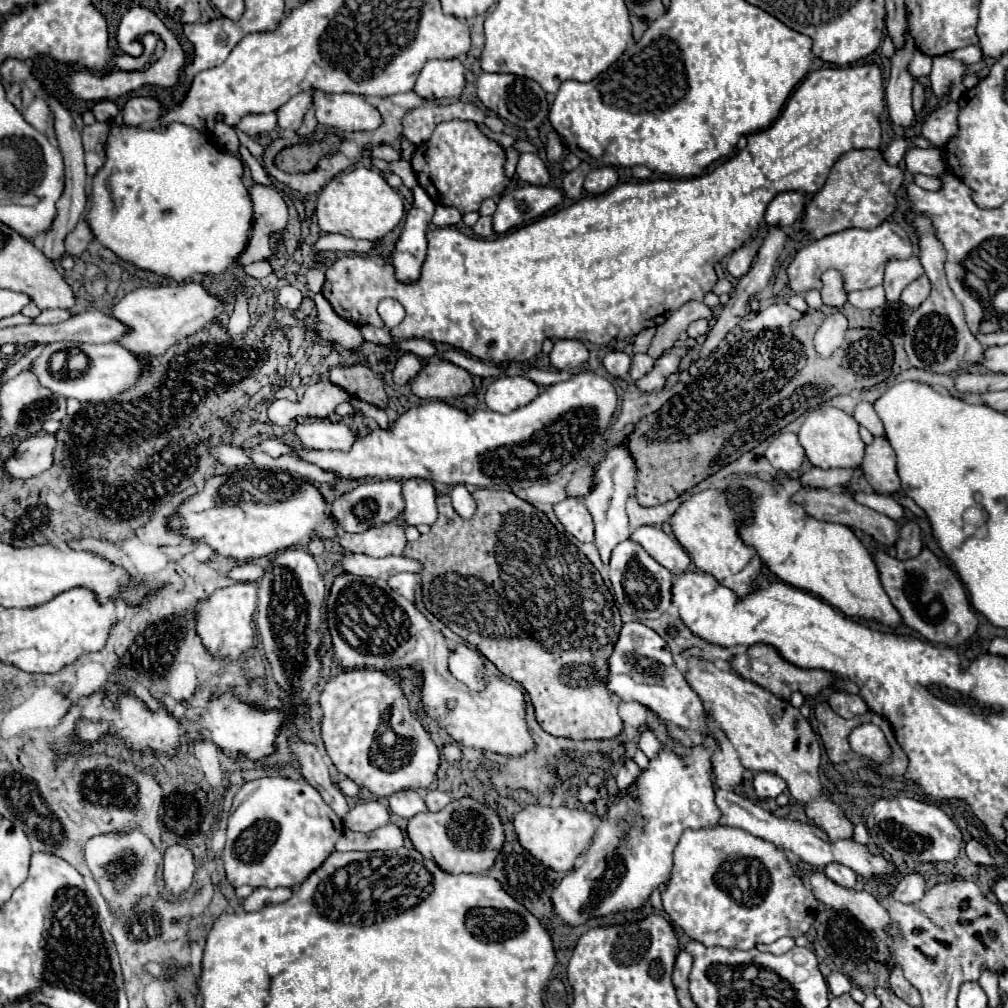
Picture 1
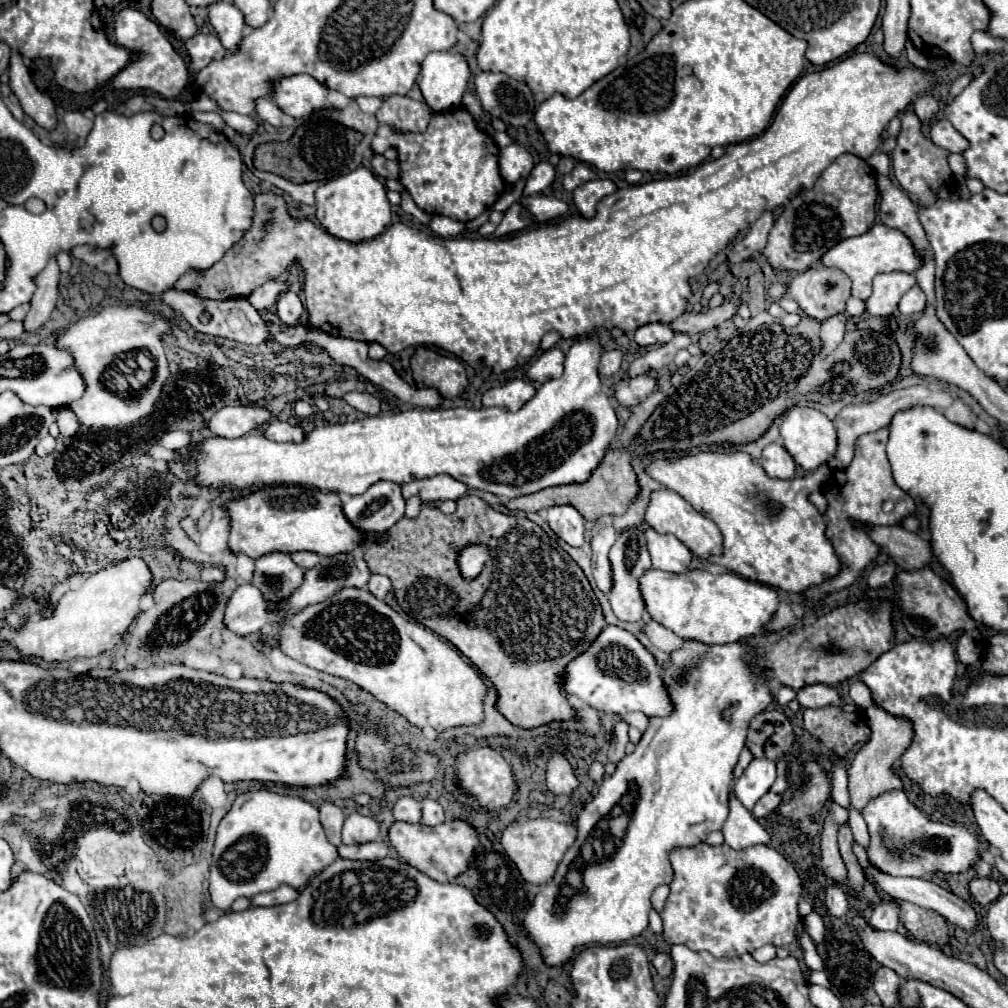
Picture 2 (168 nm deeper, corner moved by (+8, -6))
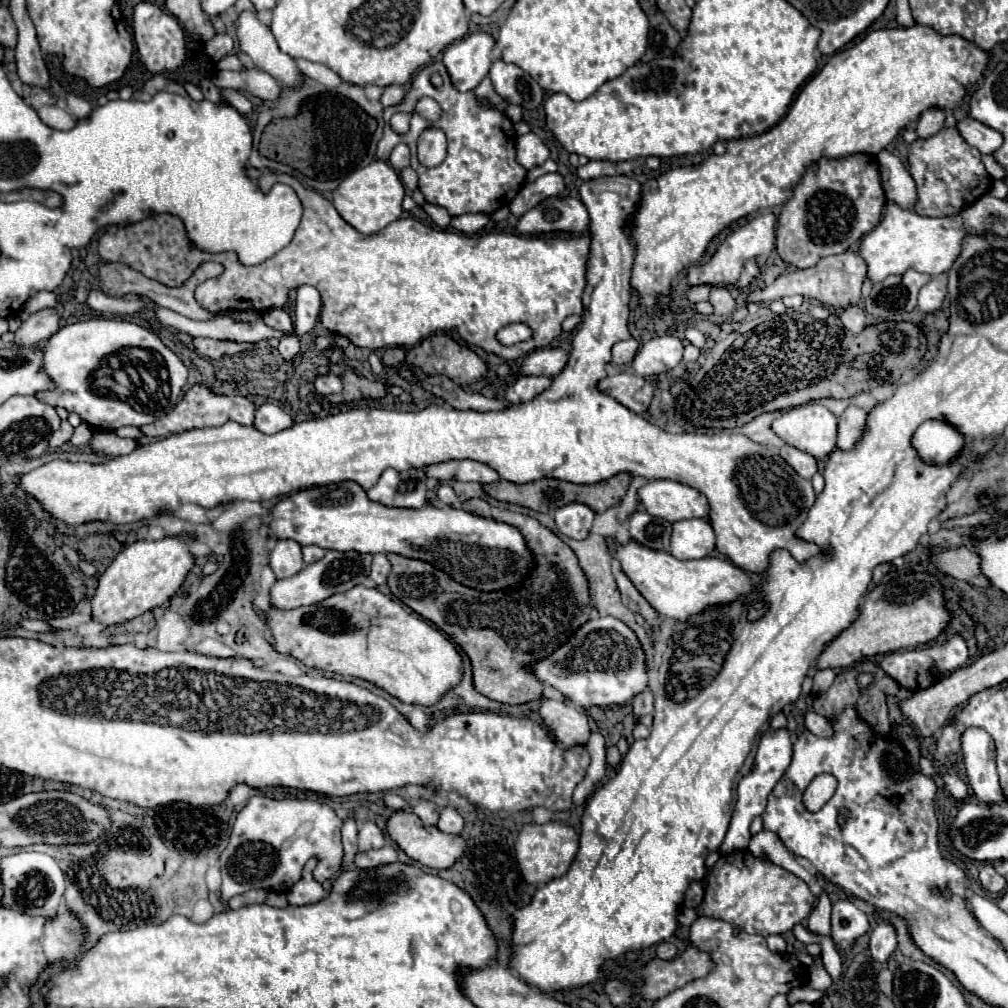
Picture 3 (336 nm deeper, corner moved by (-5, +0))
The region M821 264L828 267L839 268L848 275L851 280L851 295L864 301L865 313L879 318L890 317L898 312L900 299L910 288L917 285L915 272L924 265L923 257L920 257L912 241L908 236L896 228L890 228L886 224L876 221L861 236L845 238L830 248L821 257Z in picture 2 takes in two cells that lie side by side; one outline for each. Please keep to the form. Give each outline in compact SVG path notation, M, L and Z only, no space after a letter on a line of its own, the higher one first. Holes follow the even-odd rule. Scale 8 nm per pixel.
M876 221L861 236L845 238L830 248L821 257L820 263L824 266L839 268L847 274L851 280L851 295L866 301L872 294L876 275L895 271L915 273L924 265L924 260L904 232Z
M895 271L876 275L872 294L864 301L865 313L879 318L890 317L898 312L902 296L915 285L915 273Z

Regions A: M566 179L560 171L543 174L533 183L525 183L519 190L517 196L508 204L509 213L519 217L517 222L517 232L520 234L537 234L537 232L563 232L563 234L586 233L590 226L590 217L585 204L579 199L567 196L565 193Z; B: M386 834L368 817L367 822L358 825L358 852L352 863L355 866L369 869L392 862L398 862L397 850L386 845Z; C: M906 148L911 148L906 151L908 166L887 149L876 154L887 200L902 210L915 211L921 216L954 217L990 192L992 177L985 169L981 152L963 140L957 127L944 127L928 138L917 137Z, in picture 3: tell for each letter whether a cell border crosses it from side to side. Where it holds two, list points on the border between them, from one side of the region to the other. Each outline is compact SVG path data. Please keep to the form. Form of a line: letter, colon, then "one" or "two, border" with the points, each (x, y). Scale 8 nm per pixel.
A: two, border (565, 193), (550, 196), (539, 201), (519, 217)
B: two, border (385, 845), (371, 849), (358, 851)
C: two, border (907, 166), (907, 171), (916, 185), (917, 201), (913, 208), (914, 210)

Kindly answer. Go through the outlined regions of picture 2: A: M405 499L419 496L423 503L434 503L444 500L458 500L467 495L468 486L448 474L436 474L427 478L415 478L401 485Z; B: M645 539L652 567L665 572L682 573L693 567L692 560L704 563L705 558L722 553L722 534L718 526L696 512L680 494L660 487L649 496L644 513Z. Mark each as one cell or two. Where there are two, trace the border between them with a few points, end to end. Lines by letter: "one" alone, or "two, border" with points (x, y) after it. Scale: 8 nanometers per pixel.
A: one
B: two, border (646, 526), (648, 525), (660, 533), (673, 533), (692, 552), (696, 559)

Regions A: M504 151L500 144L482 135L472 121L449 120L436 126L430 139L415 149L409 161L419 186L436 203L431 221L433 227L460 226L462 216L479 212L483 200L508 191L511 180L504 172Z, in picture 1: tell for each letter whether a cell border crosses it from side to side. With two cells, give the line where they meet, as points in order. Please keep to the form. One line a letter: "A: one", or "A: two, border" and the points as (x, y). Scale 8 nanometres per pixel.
A: two, border (436, 205), (438, 203), (449, 205), (455, 207), (463, 214)

